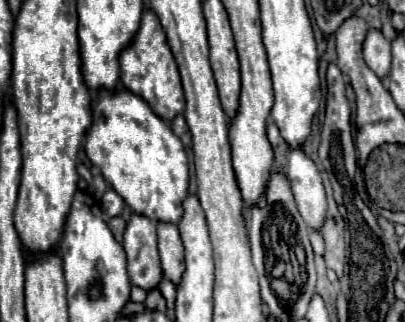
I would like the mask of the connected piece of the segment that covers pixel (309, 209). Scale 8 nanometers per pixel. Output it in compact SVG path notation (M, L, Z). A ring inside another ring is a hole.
M302 146L290 150L286 178L290 182L300 216L310 228L320 230L326 214L326 194L320 172Z

